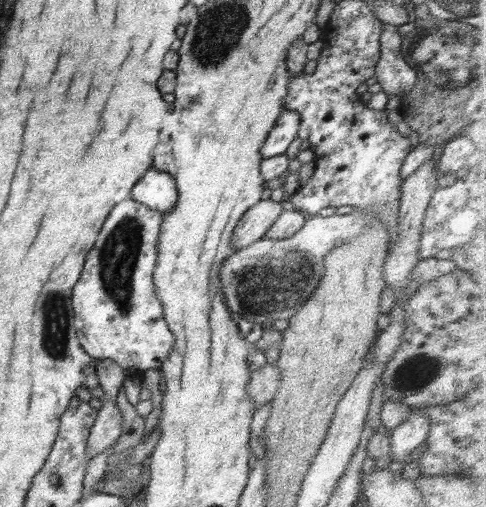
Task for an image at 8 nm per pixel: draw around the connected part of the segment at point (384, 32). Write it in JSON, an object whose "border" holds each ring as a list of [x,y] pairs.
{"border":[[[383,24],[379,38],[381,57],[375,76],[382,90],[390,96],[406,96],[416,84],[416,69],[403,57],[403,36],[394,25]]]}

